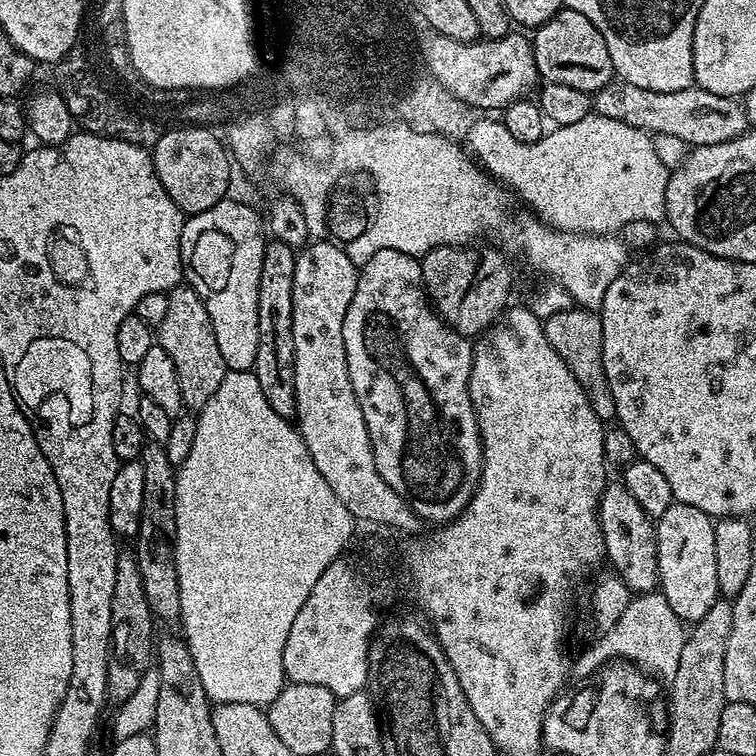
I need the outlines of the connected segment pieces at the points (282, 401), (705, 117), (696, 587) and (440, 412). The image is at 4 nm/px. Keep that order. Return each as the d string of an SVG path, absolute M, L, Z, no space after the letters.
M269 239L264 246L262 274L258 282L258 354L254 371L266 402L280 416L295 417L296 387L294 386L294 334L292 333L292 307L294 306L294 266L297 249L286 242Z
M613 82L595 93L594 100L596 100L594 112L597 116L626 122L626 126L643 128L645 132L655 134L657 137L673 136L674 139L681 140L692 148L730 142L749 131L746 110L737 97L719 96L705 88L693 86L686 90L659 92L633 84Z
M672 503L655 521L656 526L656 557L658 558L658 591L670 602L670 610L678 614L685 622L701 620L710 609L718 603L718 569L714 563L714 530L716 525L713 517L706 515L698 506Z
M378 250L370 258L370 262L359 265L354 298L350 298L350 306L342 322L342 342L346 346L346 366L350 374L352 389L358 398L358 406L362 410L366 430L370 434L370 446L374 450L374 466L378 466L378 474L382 474L390 490L398 493L407 504L411 504L421 521L433 520L433 525L439 526L456 519L462 514L465 506L471 502L477 486L480 485L480 475L484 469L484 447L480 441L480 427L468 393L474 344L469 337L461 336L440 319L435 307L429 301L428 293L424 290L424 275L417 257L402 254L402 250Z

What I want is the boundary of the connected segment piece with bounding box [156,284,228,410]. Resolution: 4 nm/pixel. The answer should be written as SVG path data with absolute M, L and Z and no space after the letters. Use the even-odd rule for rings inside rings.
M177 285L168 293L166 315L156 329L156 338L159 347L166 350L170 360L174 362L185 407L190 410L204 408L206 402L214 396L214 391L218 390L228 369L218 348L209 311L191 285Z

